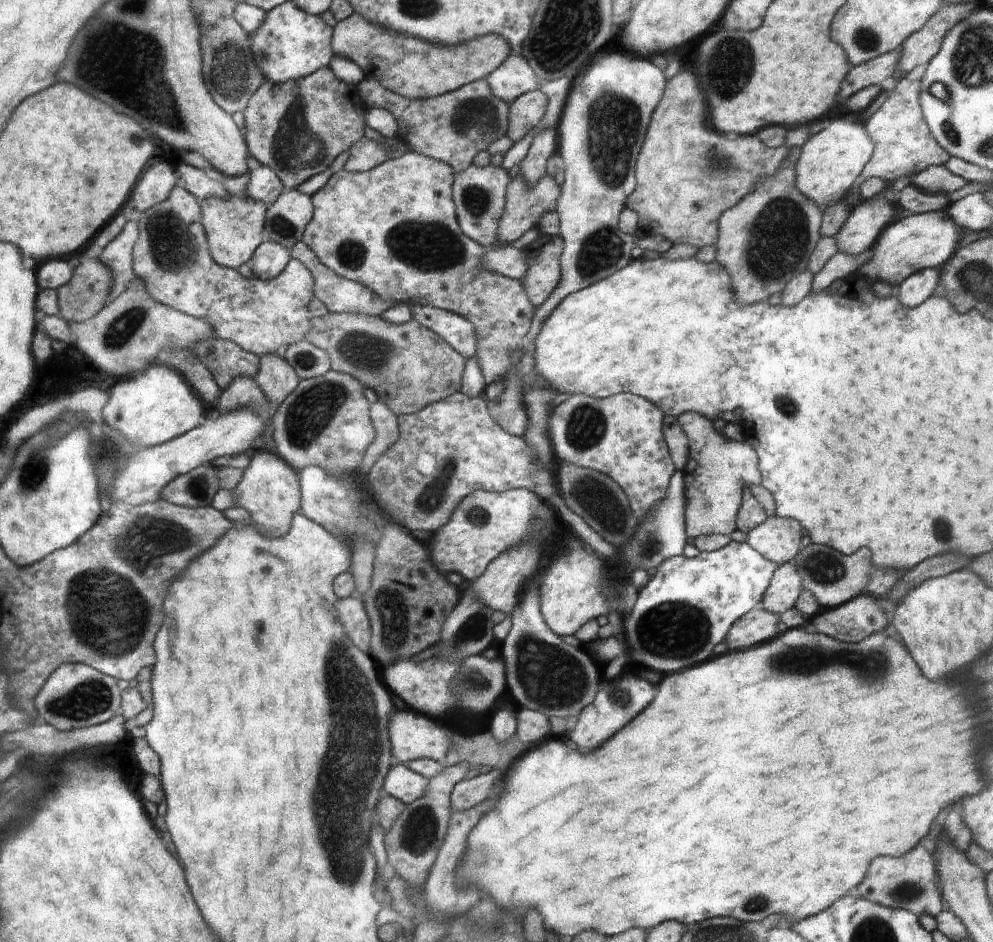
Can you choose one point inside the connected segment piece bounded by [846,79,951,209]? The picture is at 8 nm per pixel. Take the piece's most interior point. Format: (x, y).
(904, 145)

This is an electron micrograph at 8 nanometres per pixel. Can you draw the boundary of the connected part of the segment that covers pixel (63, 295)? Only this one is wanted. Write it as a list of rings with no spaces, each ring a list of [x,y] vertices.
[[[87,259],[78,266],[75,277],[59,289],[61,316],[71,323],[94,319],[106,308],[113,285],[111,269],[100,259]]]

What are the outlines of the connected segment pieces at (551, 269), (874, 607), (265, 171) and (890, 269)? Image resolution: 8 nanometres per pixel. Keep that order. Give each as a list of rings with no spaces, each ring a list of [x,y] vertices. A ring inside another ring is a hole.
[[[540,234],[524,249],[528,258],[529,274],[522,280],[522,284],[528,292],[529,300],[537,307],[543,304],[558,286],[563,248],[564,240],[559,234]]]
[[[868,594],[858,595],[856,598],[841,604],[839,607],[822,609],[816,616],[806,618],[800,627],[808,632],[822,633],[845,643],[857,643],[883,630],[890,623],[890,612],[885,609],[879,598]]]
[[[253,164],[247,184],[248,194],[252,198],[267,202],[270,206],[284,190],[286,190],[284,183],[271,168]]]
[[[944,210],[919,213],[892,221],[872,246],[873,258],[861,265],[858,274],[870,284],[879,280],[897,287],[910,274],[948,263],[959,248],[961,229]]]

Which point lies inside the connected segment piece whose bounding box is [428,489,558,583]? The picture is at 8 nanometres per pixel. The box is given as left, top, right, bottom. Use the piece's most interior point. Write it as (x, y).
(485, 524)

